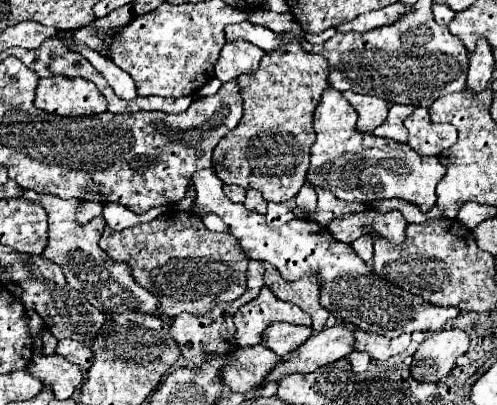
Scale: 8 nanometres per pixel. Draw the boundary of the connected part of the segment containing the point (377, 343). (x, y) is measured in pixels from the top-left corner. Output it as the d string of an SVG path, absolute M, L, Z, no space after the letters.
M357 329L355 331L355 349L357 351L367 351L373 359L385 361L397 353L401 353L411 341L411 335L399 335L395 339L377 335L377 333L367 333Z

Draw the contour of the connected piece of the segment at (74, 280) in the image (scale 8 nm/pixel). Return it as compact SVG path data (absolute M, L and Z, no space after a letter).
M25 191L29 201L35 201L37 205L43 205L49 217L49 239L43 255L59 265L67 277L67 283L89 295L89 303L97 307L103 313L129 313L129 311L141 311L141 313L153 313L159 315L159 301L153 293L147 293L143 287L139 287L133 277L131 269L125 263L117 263L109 259L103 249L99 247L99 231L103 231L105 221L103 217L95 217L95 221L89 221L87 225L79 225L75 221L75 213L81 207L81 201L75 199L61 199L55 195L37 195L35 191Z

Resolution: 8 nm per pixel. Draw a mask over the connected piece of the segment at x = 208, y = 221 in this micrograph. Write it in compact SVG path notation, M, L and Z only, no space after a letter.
M215 213L203 215L201 221L203 221L203 225L205 225L207 229L211 229L211 231L227 231L227 225L225 225L219 217L215 217Z

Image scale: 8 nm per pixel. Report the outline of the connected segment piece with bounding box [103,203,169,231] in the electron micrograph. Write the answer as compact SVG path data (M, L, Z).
M111 203L111 205L105 205L103 217L105 217L107 225L109 225L113 231L123 231L123 229L133 227L133 225L137 225L137 223L153 221L155 217L158 217L167 211L169 211L168 206L159 206L149 209L147 213L137 215L137 213L133 213L131 209L127 209L125 205L115 205L115 203Z

